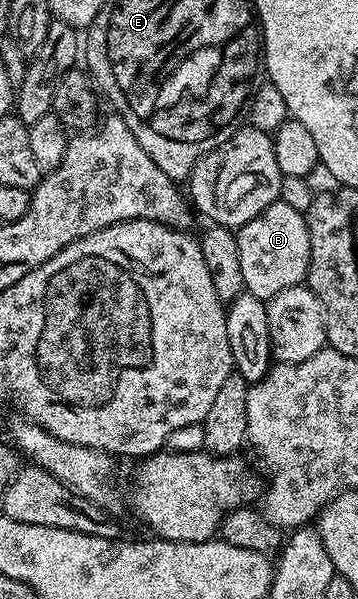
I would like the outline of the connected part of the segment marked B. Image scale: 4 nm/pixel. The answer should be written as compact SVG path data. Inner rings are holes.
M279 199L272 202L259 217L244 223L237 230L237 235L245 292L268 303L280 295L280 291L288 291L288 287L305 282L310 266L310 236L306 218L300 211L295 211Z

